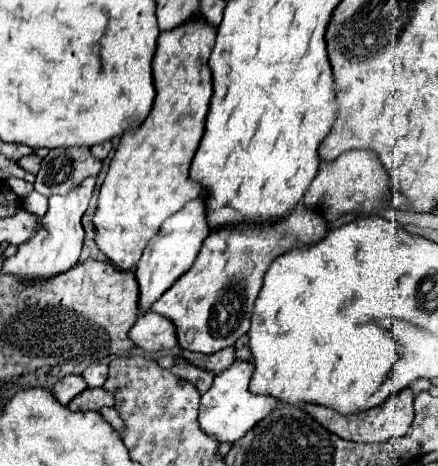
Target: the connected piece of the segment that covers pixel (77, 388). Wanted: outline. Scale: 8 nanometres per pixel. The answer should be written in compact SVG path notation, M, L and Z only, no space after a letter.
M69 374L69 376L63 376L61 380L57 380L57 384L53 386L53 394L55 398L67 406L77 394L81 394L85 390L85 380L83 376L75 376L75 374Z

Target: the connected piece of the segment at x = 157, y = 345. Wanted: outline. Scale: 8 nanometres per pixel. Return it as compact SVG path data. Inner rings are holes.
M147 312L145 316L141 316L129 330L129 338L137 348L145 352L163 352L177 346L175 326L171 324L171 320L157 316L155 312Z

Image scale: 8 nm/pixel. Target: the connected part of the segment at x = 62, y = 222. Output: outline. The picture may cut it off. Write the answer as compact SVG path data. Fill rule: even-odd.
M89 176L67 196L51 196L49 198L49 210L39 220L37 234L33 238L29 238L29 242L21 244L15 256L5 260L1 272L9 272L9 274L19 276L25 282L33 282L39 278L57 276L57 274L73 268L73 264L79 262L83 236L85 236L83 226L81 226L81 216L87 210L93 188L95 188L95 176Z

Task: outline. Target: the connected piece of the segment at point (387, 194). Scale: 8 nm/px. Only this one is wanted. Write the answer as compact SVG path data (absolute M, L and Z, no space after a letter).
M349 150L345 154L341 154L337 160L333 162L321 162L317 176L311 180L305 196L303 196L303 206L305 208L313 208L317 210L327 222L337 220L343 214L351 214L351 212L365 212L371 214L377 208L405 208L405 200L399 194L391 194L391 180L383 168L383 164L379 162L375 152L369 150Z

